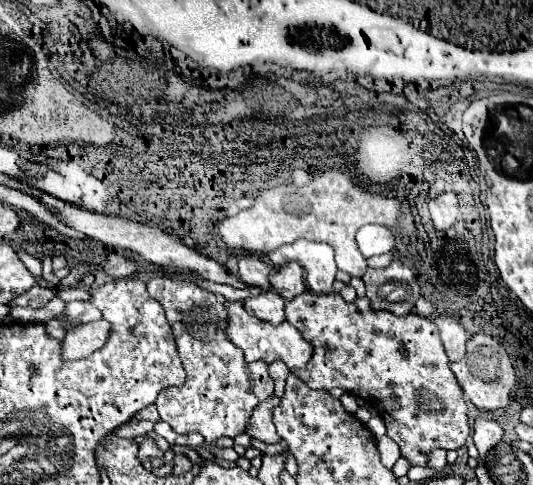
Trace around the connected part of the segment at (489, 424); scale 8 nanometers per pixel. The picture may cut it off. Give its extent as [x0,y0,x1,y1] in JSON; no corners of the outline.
[473,418,503,460]

